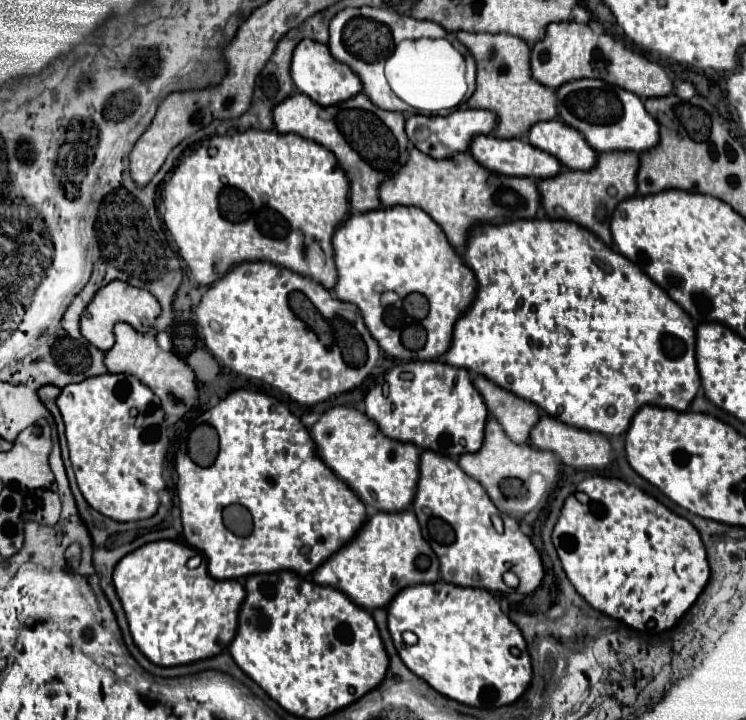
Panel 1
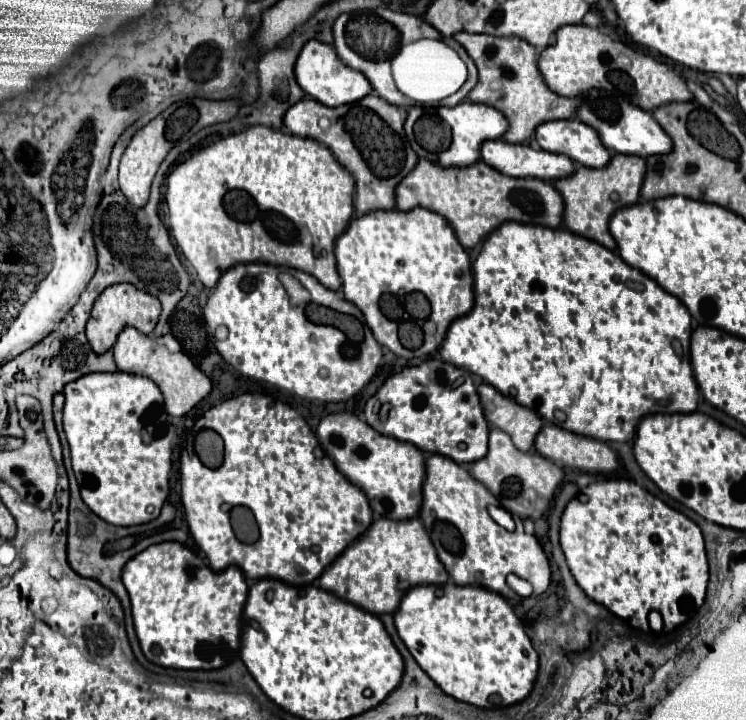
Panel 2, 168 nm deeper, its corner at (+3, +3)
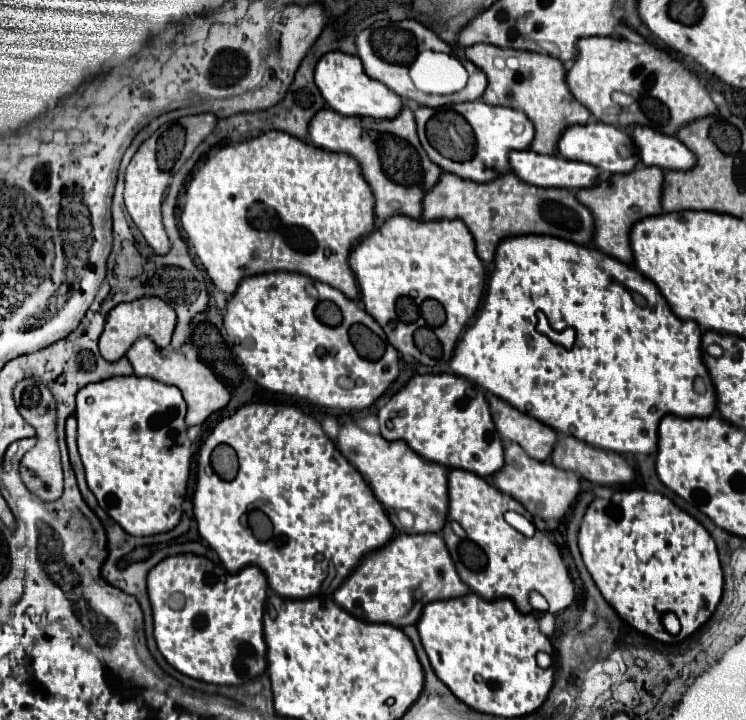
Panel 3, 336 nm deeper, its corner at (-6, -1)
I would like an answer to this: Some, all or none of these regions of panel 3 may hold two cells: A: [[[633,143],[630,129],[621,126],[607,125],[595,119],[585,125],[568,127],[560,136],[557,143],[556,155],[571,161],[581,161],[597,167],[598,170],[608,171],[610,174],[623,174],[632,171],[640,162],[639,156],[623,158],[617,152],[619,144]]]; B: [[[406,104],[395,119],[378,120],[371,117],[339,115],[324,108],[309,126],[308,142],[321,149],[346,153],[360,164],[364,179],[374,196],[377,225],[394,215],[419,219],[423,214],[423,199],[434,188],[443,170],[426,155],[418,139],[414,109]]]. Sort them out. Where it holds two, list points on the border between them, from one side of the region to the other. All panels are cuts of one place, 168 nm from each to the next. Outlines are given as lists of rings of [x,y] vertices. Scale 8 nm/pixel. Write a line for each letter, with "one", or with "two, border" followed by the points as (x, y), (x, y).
A: one
B: one

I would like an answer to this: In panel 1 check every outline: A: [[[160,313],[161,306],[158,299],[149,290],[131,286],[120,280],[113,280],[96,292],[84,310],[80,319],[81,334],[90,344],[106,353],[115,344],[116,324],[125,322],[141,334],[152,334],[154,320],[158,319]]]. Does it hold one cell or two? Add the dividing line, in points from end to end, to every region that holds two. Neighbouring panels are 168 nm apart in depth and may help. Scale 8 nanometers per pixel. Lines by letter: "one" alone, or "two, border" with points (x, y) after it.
A: one

